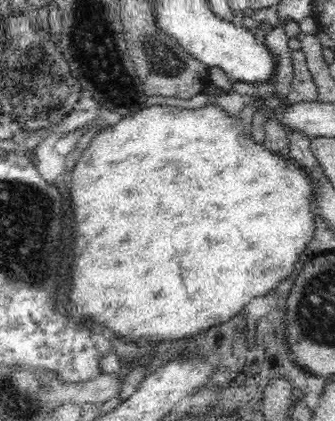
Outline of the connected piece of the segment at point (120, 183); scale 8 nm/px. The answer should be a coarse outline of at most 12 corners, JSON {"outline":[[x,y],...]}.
{"outline":[[216,103],[72,170],[72,303],[124,344],[274,291],[314,180]]}

